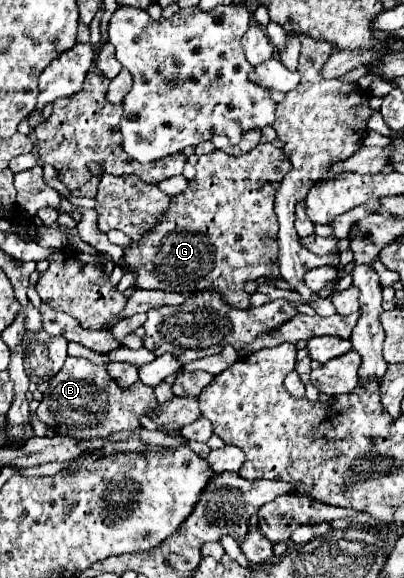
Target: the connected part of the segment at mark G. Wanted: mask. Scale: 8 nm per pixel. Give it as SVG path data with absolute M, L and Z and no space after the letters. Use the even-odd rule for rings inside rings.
M260 143L258 147L254 147L254 151L248 151L248 153L242 153L238 157L232 157L224 151L212 151L208 155L200 155L198 163L196 163L196 177L190 181L190 187L176 195L172 201L172 209L162 217L160 225L148 233L144 239L140 239L138 243L132 241L132 247L130 249L124 249L124 261L130 265L130 269L134 269L138 273L138 279L136 279L136 287L140 289L162 289L162 291L178 291L178 293L186 293L186 291L204 291L204 289L214 289L222 295L222 299L226 303L230 303L232 307L236 309L248 309L248 303L250 303L250 295L244 291L244 283L250 281L250 279L256 279L256 277L268 277L268 279L282 279L280 275L280 263L278 263L278 223L276 223L276 213L274 213L274 195L276 195L276 189L284 177L284 173L290 169L290 165L286 163L286 159L282 157L282 151L278 147L274 147L272 143Z

